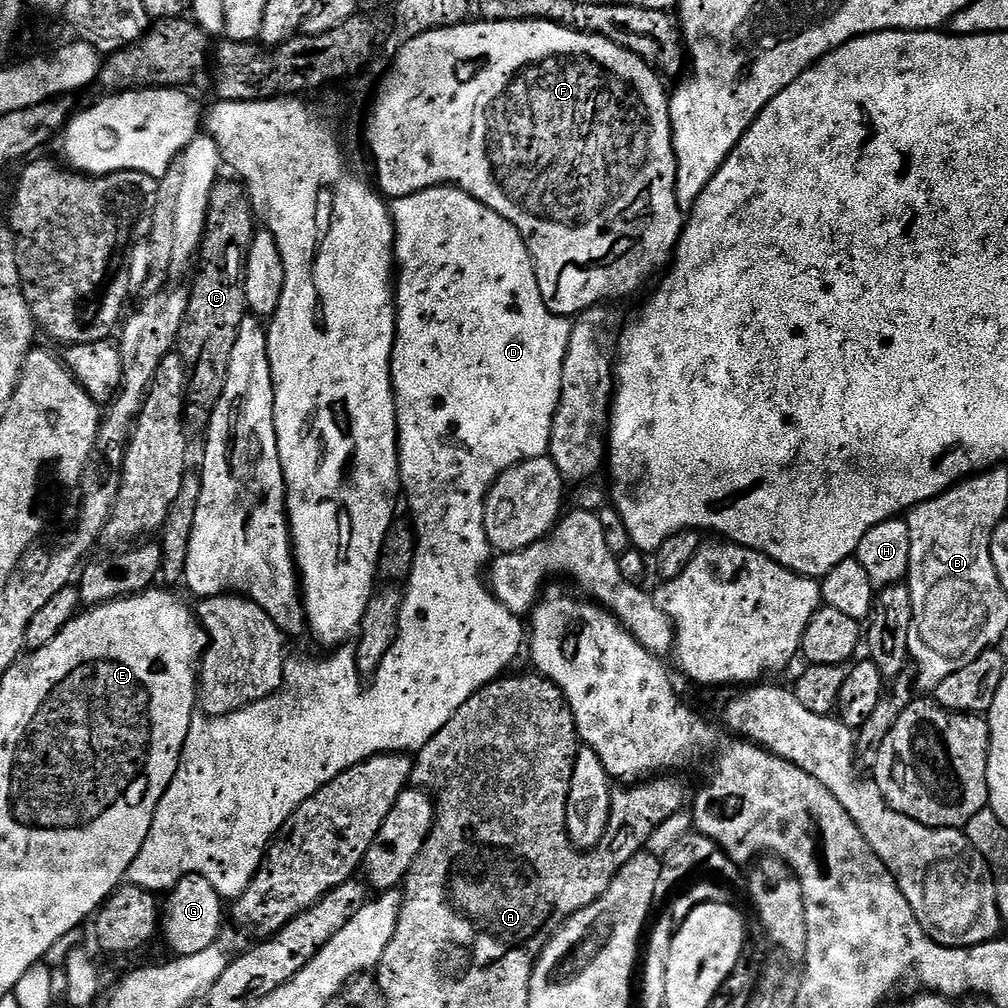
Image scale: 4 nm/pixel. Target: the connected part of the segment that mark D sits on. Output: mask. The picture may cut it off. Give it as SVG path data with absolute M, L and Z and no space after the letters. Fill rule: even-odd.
M441 186L439 188L427 188L421 192L415 192L409 196L402 196L393 199L390 204L392 214L392 222L397 226L408 224L408 261L404 264L404 269L399 269L398 283L395 285L396 293L396 346L392 354L392 391L396 393L396 438L400 446L400 483L402 485L402 496L408 499L408 508L412 511L410 515L410 523L416 529L416 557L414 558L414 566L412 567L412 575L406 581L406 591L404 594L404 608L400 611L400 632L396 635L396 640L390 646L390 650L386 654L386 658L382 662L382 666L376 672L374 679L371 681L372 689L369 690L368 696L356 696L356 680L358 681L358 673L356 670L356 654L352 650L336 650L331 653L329 660L292 660L289 659L284 665L284 684L275 696L268 696L264 700L259 700L253 704L248 704L245 708L240 708L236 712L229 712L226 716L209 716L207 714L193 715L190 722L190 730L186 734L186 742L182 746L182 754L178 762L178 770L174 774L174 778L170 782L170 786L166 786L166 794L162 794L162 798L156 807L154 814L154 822L150 826L150 834L146 838L146 842L142 842L142 850L138 850L138 854L134 858L134 862L128 867L126 877L127 883L133 888L144 888L147 892L153 894L167 893L173 889L175 884L186 875L202 875L207 881L214 886L214 890L225 901L234 902L245 892L248 884L254 878L254 874L259 870L260 863L264 861L264 854L268 850L268 845L276 838L277 832L283 828L284 823L290 819L298 810L298 806L302 806L302 802L306 802L317 792L319 788L325 788L334 778L338 778L348 768L353 768L355 764L361 764L362 761L370 759L372 756L382 756L385 754L415 754L420 751L422 746L426 746L430 742L430 738L434 738L434 734L438 734L438 730L442 730L442 726L446 726L446 722L450 722L450 718L465 704L471 696L484 688L487 684L494 680L499 680L509 671L508 668L516 660L520 648L526 644L526 628L522 625L521 617L515 616L510 610L506 610L506 606L502 606L502 602L498 602L498 598L493 596L491 587L482 579L486 569L489 567L490 561L494 556L492 543L488 541L486 534L486 510L484 509L484 499L488 497L488 492L492 488L492 484L505 472L510 470L516 464L520 464L524 460L533 460L534 458L542 458L549 455L548 447L550 446L550 438L552 437L552 427L554 426L554 414L556 407L560 401L562 394L562 386L564 385L564 363L566 362L566 354L570 346L570 334L572 333L573 321L567 316L555 316L546 306L546 302L540 293L538 286L538 278L536 277L536 267L532 261L530 250L526 246L526 242L522 238L520 231L510 222L506 222L506 218L502 218L502 214L494 214L494 210L490 210L490 206L486 206L482 202L478 202L478 198L474 198L470 194L466 194L462 189L455 186Z

